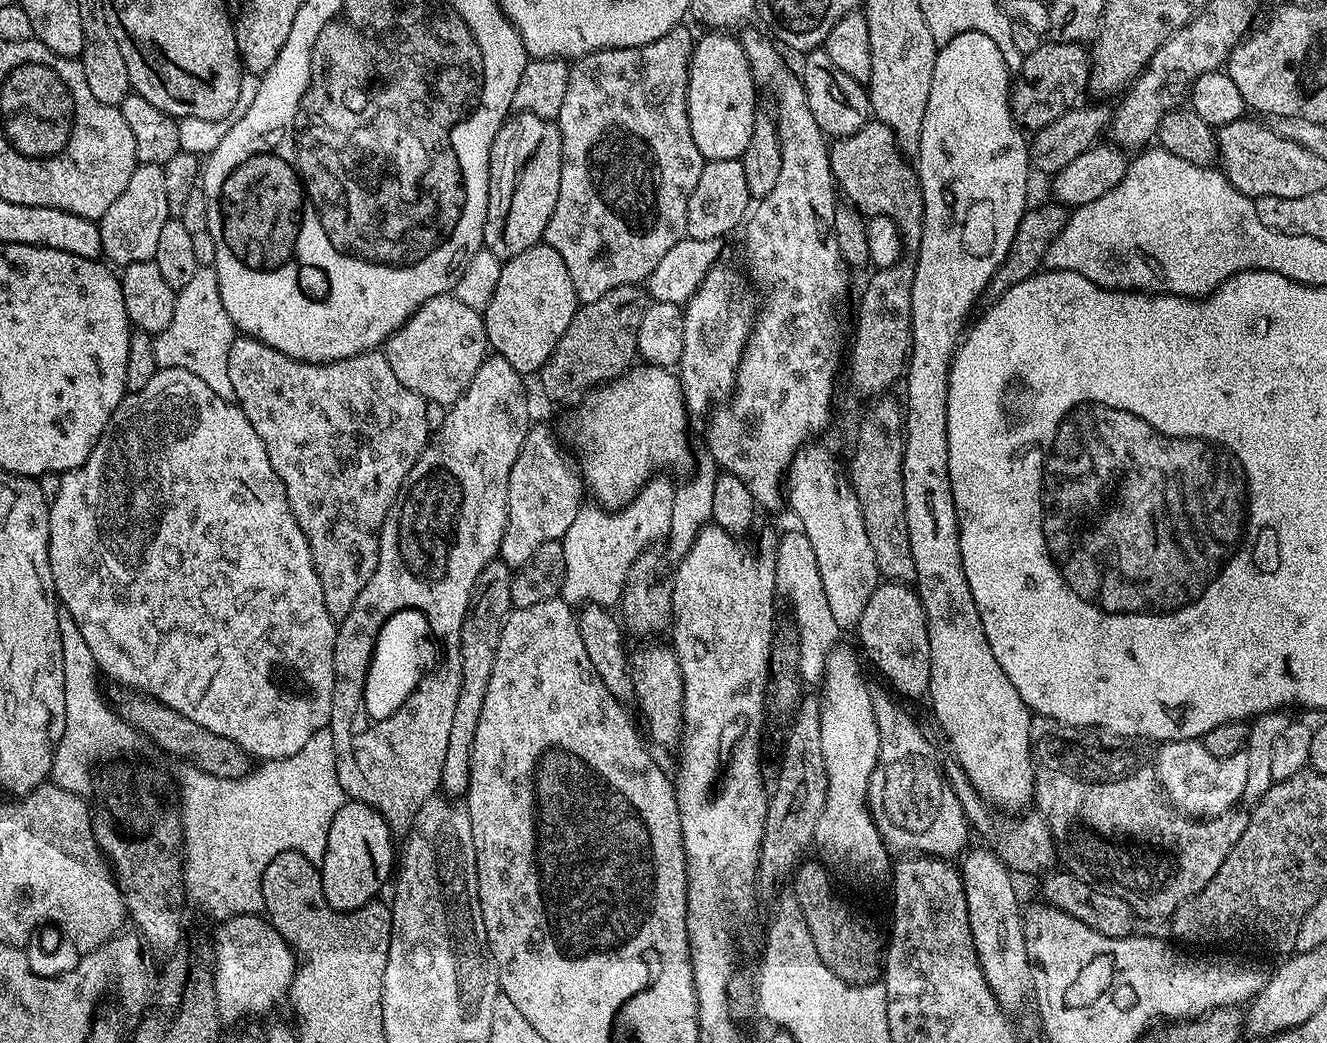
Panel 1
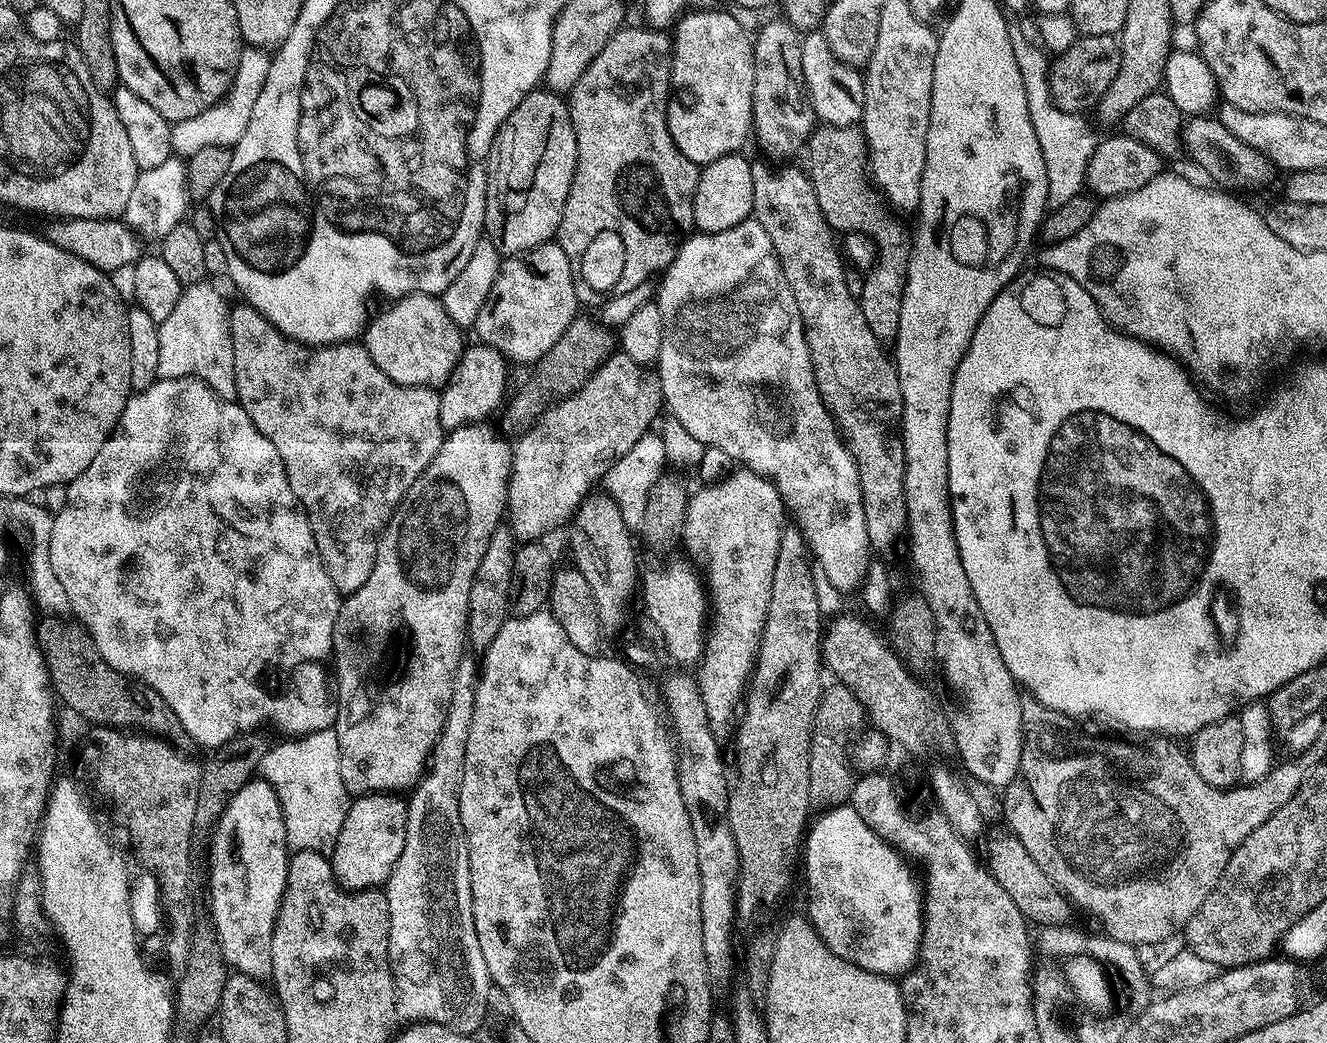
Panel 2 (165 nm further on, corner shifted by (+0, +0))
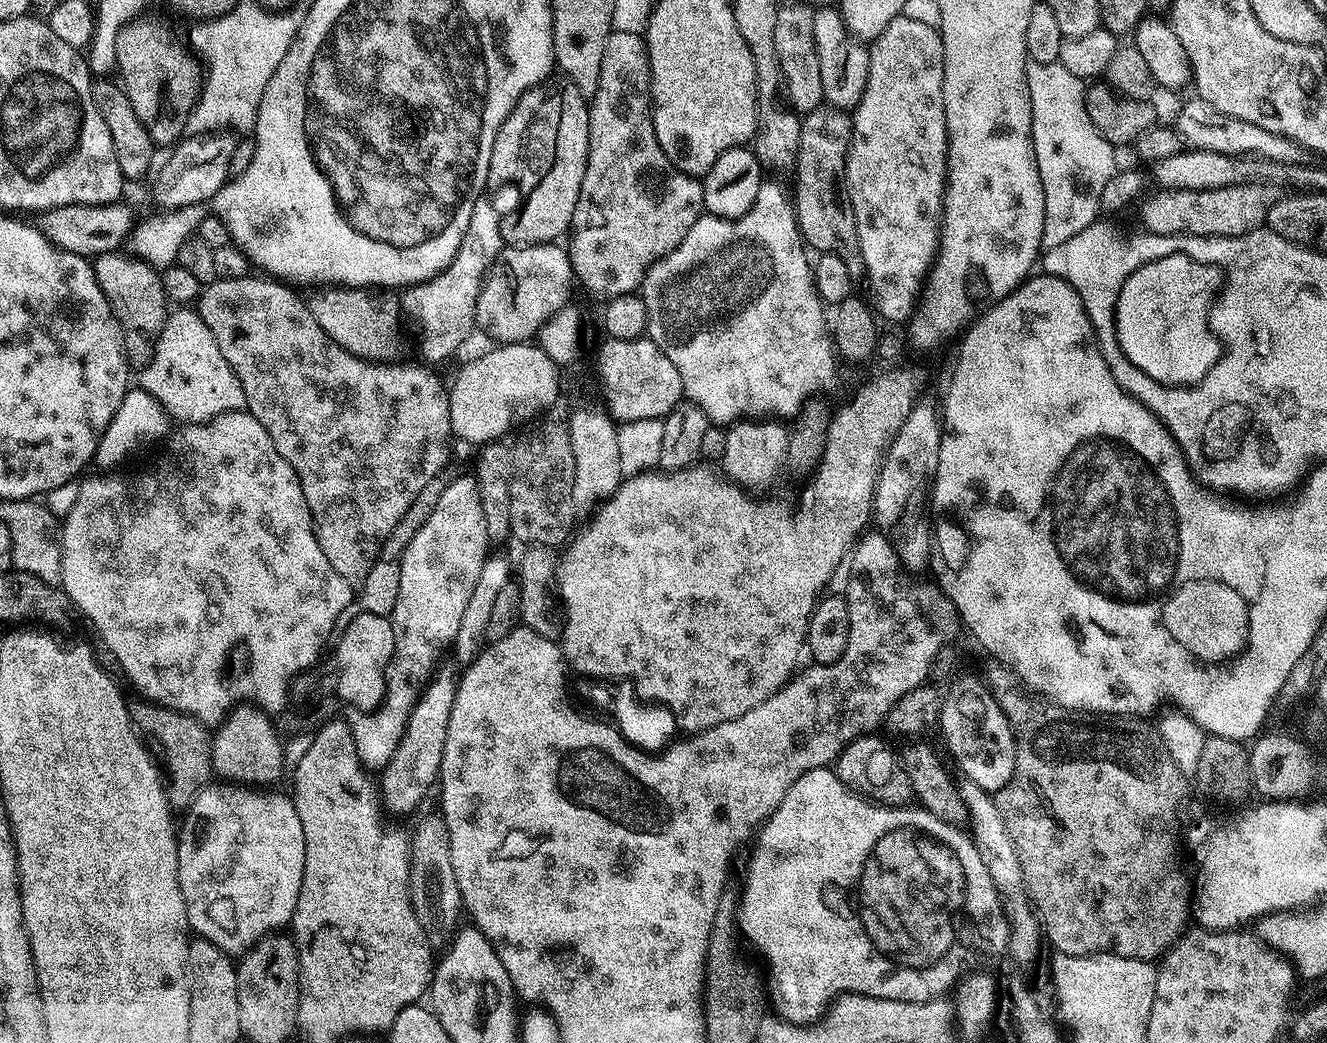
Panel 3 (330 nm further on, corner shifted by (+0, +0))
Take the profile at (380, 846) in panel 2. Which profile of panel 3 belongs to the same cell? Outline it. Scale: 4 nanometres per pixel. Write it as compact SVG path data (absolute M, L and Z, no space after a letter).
M440 670L424 687L424 693L418 698L406 722L402 742L398 742L398 750L394 750L394 758L390 758L390 762L379 773L380 780L378 776L378 795L385 813L410 815L439 781L442 750L446 750L446 730L450 730L450 710L454 706L457 683L455 675L452 677L450 673Z

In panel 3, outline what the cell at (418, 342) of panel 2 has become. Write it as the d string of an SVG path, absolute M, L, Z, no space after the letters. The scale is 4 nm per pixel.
M332 286L310 300L310 307L318 326L338 346L363 360L392 362L400 352L400 316L402 304L395 295L367 296L367 291L347 286Z

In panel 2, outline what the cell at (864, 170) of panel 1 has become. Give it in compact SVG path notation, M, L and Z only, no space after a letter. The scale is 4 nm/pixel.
M825 124L812 133L806 145L807 152L806 171L812 177L814 194L818 194L818 206L822 206L822 214L833 232L861 232L876 243L876 262L864 276L860 309L866 314L866 326L874 330L879 340L895 341L908 277L910 238L898 225L892 224L876 202L877 197L870 185L868 143L864 141L864 133L856 126Z

